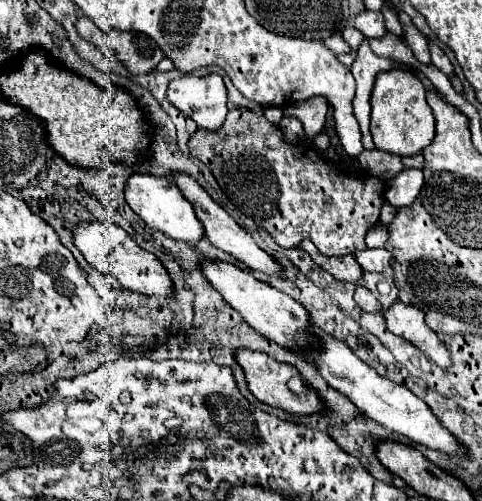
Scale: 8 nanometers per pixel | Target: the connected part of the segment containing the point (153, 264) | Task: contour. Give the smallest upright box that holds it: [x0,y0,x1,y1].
[72,222,172,296]

